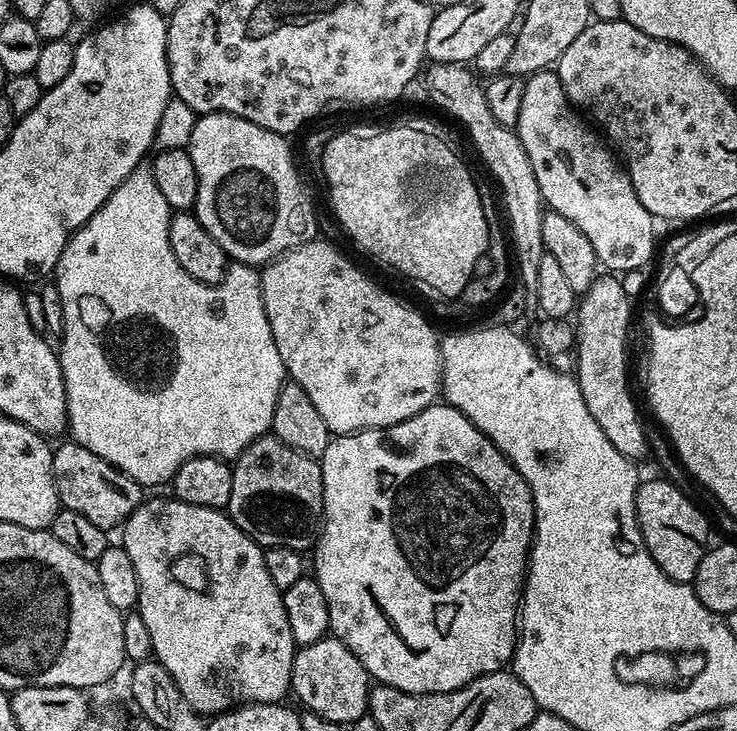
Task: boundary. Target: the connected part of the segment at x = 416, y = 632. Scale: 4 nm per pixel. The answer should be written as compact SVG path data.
M434 402L410 419L389 428L365 428L362 432L337 435L319 457L322 470L324 523L314 545L316 569L314 575L326 602L330 606L330 632L362 662L375 683L394 686L410 694L453 692L479 676L507 669L516 655L518 613L528 570L528 552L532 549L534 502L532 491L518 470L467 420L447 402Z

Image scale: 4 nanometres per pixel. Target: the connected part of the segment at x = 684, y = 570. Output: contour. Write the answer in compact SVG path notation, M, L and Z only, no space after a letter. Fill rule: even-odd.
M662 476L643 479L635 492L635 516L646 548L659 569L672 581L686 584L695 581L710 541L707 518L679 488L677 483Z

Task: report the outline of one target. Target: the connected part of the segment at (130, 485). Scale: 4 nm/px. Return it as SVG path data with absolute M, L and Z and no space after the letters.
M67 443L55 445L52 454L52 477L61 505L82 514L89 522L94 522L94 526L105 530L119 529L145 499L145 489L86 446Z

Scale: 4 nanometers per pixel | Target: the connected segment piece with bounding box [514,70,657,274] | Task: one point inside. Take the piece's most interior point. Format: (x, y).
(578, 177)

